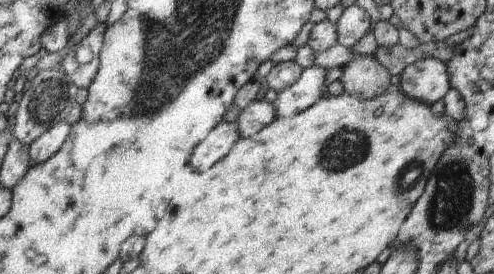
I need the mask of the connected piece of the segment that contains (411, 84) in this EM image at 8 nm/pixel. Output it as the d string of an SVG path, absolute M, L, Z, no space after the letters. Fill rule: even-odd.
M428 58L411 63L400 74L397 88L406 97L433 105L444 97L451 87L445 64L437 59Z

